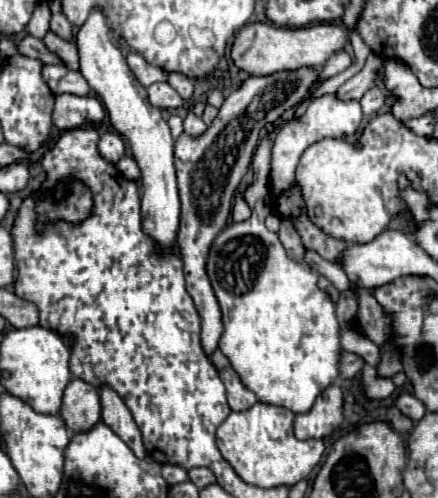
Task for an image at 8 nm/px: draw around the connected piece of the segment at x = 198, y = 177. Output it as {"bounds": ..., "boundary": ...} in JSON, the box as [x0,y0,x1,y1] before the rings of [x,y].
{"bounds":[175,66,319,356],"boundary":[[[309,66],[283,70],[271,76],[249,76],[237,90],[233,90],[225,98],[217,118],[201,136],[189,136],[183,132],[175,140],[175,168],[177,184],[181,188],[181,228],[177,234],[177,242],[183,256],[185,286],[201,316],[201,344],[207,356],[217,348],[217,340],[223,332],[221,310],[205,274],[209,246],[227,224],[233,192],[237,190],[241,178],[247,174],[261,128],[265,124],[275,124],[283,116],[283,112],[299,106],[317,86],[317,78],[319,70]]]}

